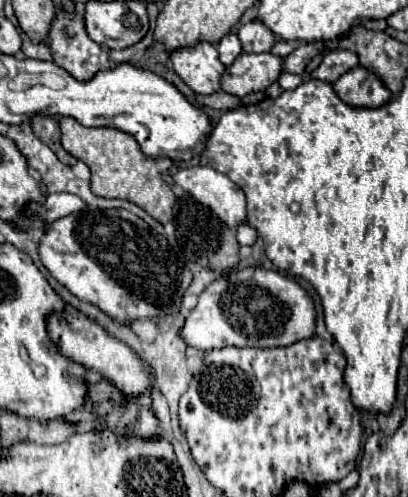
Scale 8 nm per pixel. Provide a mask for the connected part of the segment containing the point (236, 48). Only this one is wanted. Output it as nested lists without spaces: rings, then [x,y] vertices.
[[[232,33],[226,35],[218,45],[218,53],[220,53],[220,61],[226,67],[230,67],[236,61],[236,57],[242,53],[242,43],[240,43],[238,35],[232,35]]]

